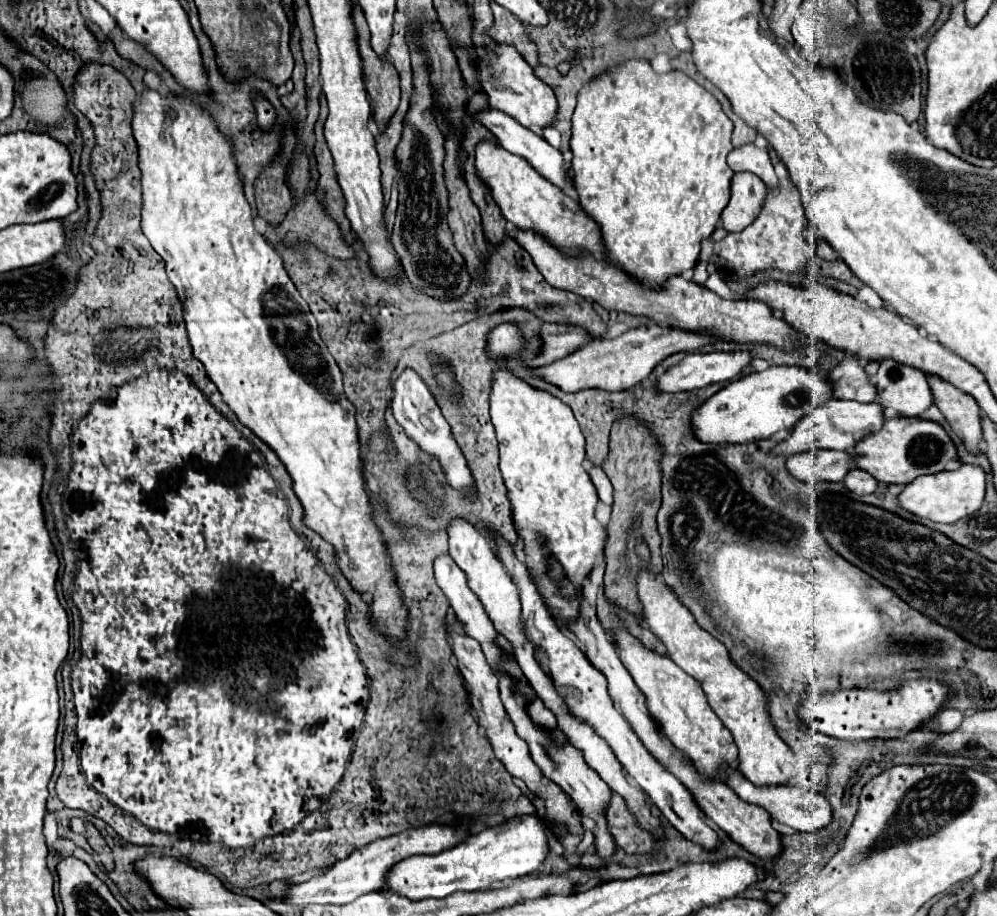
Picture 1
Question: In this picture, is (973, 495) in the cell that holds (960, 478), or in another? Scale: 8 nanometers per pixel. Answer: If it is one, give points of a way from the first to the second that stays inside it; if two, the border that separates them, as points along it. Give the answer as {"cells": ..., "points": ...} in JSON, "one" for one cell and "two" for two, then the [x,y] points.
{"cells":"one","points":[[964,493]]}

